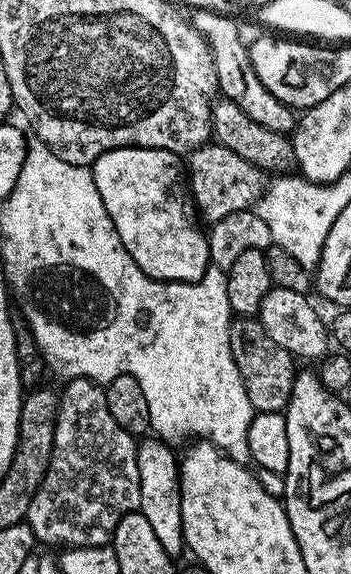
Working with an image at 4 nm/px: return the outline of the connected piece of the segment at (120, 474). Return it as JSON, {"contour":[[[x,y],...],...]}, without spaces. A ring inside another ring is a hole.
{"contour":[[[72,379],[61,388],[54,430],[54,448],[50,468],[42,478],[24,522],[35,540],[42,543],[63,543],[66,549],[104,547],[111,542],[117,522],[125,514],[140,508],[140,469],[136,465],[135,436],[116,423],[105,400],[104,390],[90,379]]]}

